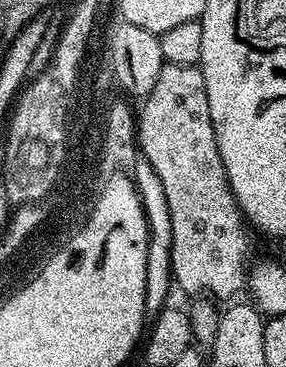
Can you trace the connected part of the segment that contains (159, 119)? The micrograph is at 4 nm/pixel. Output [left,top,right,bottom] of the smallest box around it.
[135,63,251,301]

